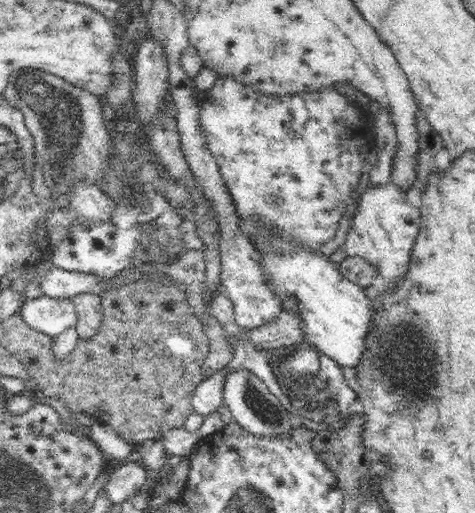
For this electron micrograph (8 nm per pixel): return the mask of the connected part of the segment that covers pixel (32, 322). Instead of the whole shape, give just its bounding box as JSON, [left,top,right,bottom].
[21,295,77,337]

